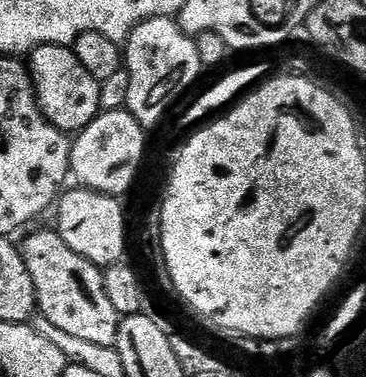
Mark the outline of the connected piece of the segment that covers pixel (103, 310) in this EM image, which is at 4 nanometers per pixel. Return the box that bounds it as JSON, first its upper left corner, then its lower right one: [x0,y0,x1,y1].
[20,230,120,347]

